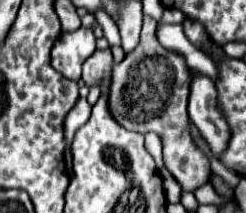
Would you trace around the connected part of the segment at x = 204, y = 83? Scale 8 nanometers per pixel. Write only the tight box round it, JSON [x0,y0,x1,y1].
[188,69,230,157]

